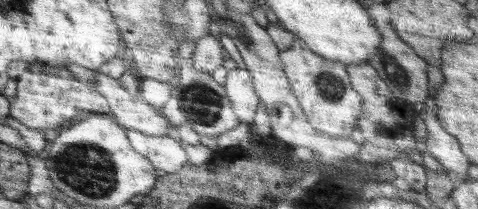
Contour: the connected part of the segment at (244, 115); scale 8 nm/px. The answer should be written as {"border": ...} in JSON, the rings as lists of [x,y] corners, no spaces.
{"border":[[[237,67],[228,71],[223,86],[236,117],[242,123],[252,123],[260,100],[254,91],[250,72]]]}

